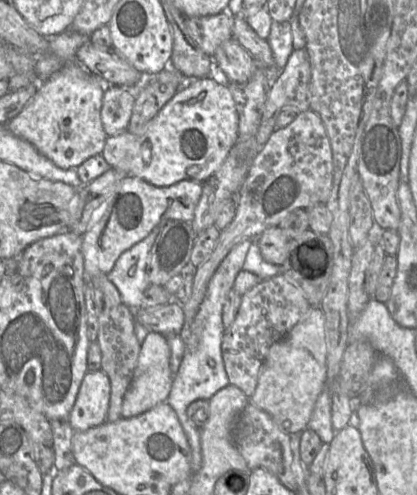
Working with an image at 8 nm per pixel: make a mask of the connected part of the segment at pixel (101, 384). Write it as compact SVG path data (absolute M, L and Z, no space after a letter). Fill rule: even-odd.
M100 369L88 371L79 388L68 421L74 431L86 431L107 420L111 384L109 377Z

